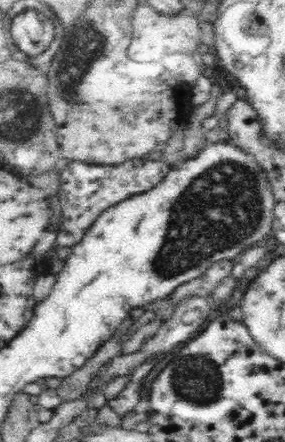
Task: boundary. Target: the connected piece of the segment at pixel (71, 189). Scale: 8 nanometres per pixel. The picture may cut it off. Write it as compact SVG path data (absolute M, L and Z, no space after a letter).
M143 158L127 160L117 165L93 165L79 160L71 160L67 169L59 173L59 205L61 205L61 225L57 229L57 241L55 249L61 247L73 247L81 241L81 237L87 233L87 229L97 221L97 217L117 205L119 201L129 199L131 195L145 193L153 189L157 183L165 179L165 175L171 171L172 165L160 160L151 161Z

